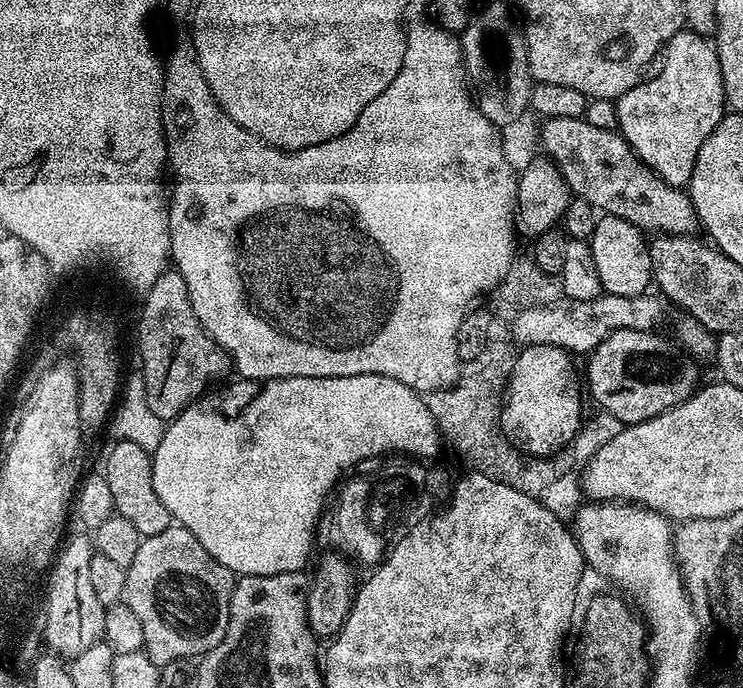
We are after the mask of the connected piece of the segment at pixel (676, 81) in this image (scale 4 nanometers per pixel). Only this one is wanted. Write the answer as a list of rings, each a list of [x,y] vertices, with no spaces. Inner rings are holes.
[[[681,30],[674,34],[674,38],[670,38],[668,47],[662,53],[663,60],[664,65],[656,73],[653,71],[615,101],[616,128],[642,163],[667,184],[684,188],[692,178],[694,162],[698,158],[698,150],[702,150],[702,142],[710,138],[718,122],[726,115],[720,57],[716,55],[716,49],[710,43],[709,37],[700,36],[691,30]]]

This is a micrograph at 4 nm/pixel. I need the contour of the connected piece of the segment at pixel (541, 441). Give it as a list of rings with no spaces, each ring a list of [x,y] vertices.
[[[530,344],[521,347],[519,351],[510,364],[500,426],[510,434],[511,442],[517,448],[530,450],[534,457],[548,458],[552,452],[552,435],[555,432],[575,434],[582,427],[576,368],[572,365],[573,357],[554,345]]]

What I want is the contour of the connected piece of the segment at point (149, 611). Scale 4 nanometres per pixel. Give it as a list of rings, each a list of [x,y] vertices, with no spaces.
[[[173,526],[162,530],[162,534],[154,534],[141,539],[138,554],[134,554],[134,562],[126,570],[126,586],[124,600],[134,610],[138,622],[142,622],[143,651],[156,665],[163,666],[175,660],[192,660],[203,657],[222,638],[228,629],[230,618],[230,598],[234,587],[234,574],[222,562],[218,562],[190,534],[190,530]]]

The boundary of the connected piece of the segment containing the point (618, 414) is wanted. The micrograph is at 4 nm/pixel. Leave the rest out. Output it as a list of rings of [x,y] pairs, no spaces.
[[[618,330],[587,357],[588,388],[592,396],[608,411],[605,413],[621,425],[646,422],[678,406],[701,383],[696,369],[699,367],[675,343],[667,344],[655,334],[652,330]]]

